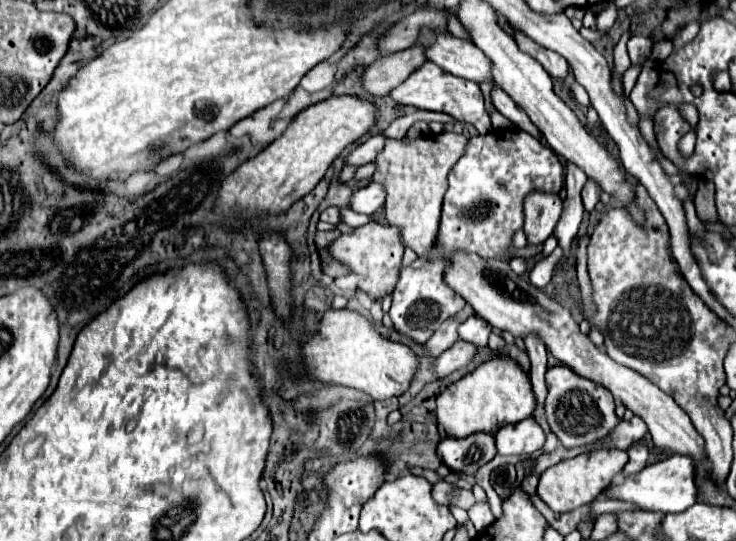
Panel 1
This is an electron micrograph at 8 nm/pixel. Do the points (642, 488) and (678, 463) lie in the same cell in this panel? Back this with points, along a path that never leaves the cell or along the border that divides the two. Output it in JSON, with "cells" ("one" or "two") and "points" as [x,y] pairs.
{"cells":"one","points":[[660,479]]}

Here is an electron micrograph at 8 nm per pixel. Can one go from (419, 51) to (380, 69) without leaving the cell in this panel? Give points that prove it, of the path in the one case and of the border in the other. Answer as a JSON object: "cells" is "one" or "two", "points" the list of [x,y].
{"cells":"one","points":[[410,63]]}

